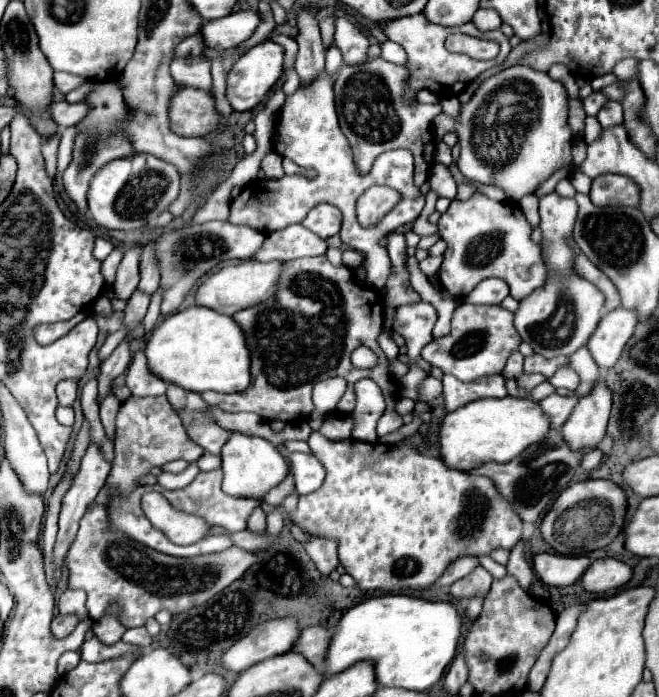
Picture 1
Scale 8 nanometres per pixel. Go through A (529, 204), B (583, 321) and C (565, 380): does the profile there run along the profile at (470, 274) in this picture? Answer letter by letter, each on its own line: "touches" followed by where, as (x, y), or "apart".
A: touches (524, 215)
B: touches (546, 275)
C: apart

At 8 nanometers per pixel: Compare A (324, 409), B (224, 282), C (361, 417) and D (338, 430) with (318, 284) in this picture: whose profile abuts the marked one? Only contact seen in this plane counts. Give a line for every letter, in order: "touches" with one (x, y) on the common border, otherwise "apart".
A: touches (322, 380)
B: touches (268, 298)
C: touches (381, 394)
D: touches (342, 414)

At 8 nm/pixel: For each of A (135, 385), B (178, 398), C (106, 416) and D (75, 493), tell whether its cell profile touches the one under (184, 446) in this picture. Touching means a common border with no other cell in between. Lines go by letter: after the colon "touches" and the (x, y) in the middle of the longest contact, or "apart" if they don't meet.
A: touches (147, 395)
B: touches (182, 424)
C: touches (115, 421)
D: touches (109, 472)

